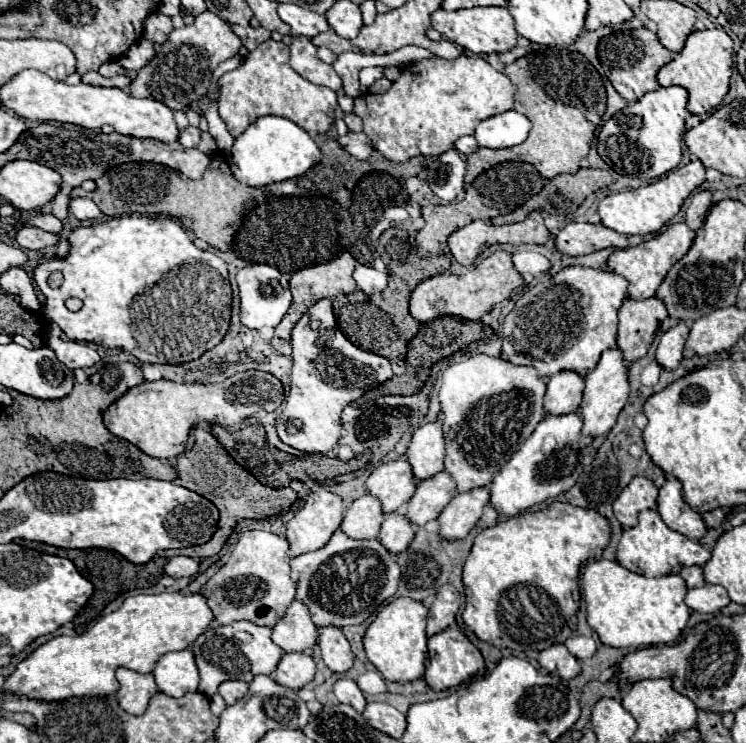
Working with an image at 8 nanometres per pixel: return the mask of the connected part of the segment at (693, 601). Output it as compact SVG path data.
M704 585L690 589L686 605L698 613L716 613L728 605L728 593L722 585Z

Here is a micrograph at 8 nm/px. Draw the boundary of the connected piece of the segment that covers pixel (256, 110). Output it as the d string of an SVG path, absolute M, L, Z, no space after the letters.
M264 41L254 51L244 57L242 65L234 71L224 73L220 79L220 101L218 113L226 123L232 137L238 137L246 131L250 123L264 115L280 115L294 121L298 127L314 133L328 133L334 123L336 111L336 93L328 87L314 85L302 79L290 67L290 47L284 41Z

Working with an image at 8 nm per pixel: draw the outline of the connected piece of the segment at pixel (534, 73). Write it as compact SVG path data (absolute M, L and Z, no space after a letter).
M540 49L540 51L534 51L532 55L520 57L512 65L506 65L504 73L516 87L514 109L518 113L524 113L532 121L532 131L528 139L516 147L478 149L476 153L472 153L468 157L466 181L472 183L482 171L488 171L490 167L504 161L532 163L540 171L540 175L546 179L552 179L562 173L576 173L578 169L590 167L586 155L588 155L596 127L584 117L584 113L578 107L592 109L606 101L604 83L600 73L594 69L594 65L584 55L572 53L568 49Z

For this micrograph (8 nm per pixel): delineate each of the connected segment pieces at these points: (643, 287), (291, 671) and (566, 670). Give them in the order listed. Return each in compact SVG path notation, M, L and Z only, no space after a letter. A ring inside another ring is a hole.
M686 223L668 225L666 231L654 235L652 239L640 243L638 247L626 247L626 249L614 249L614 253L608 257L608 271L614 271L622 275L628 281L628 297L632 299L648 299L654 297L656 289L664 281L670 267L680 261L686 251L690 249L694 241L694 231Z
M284 653L270 677L276 683L282 683L284 687L298 691L314 679L314 673L316 673L316 665L310 653Z
M552 645L538 653L538 663L552 675L558 675L562 679L574 679L580 675L580 663L576 657L570 655L570 651L564 645Z

